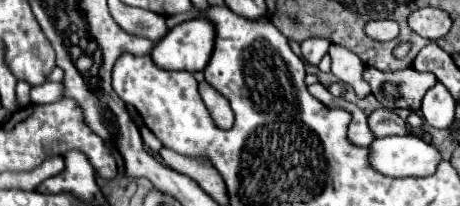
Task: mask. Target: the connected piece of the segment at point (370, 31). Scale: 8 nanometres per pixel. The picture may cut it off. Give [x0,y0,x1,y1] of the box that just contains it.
[364,19,398,41]

